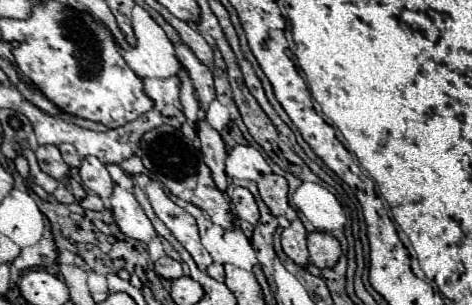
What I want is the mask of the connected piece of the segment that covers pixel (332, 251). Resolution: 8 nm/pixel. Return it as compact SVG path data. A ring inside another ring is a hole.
M323 231L309 233L307 245L309 245L309 259L319 269L333 267L339 261L339 257L341 257L339 241L333 235L329 235L329 233L323 233Z

